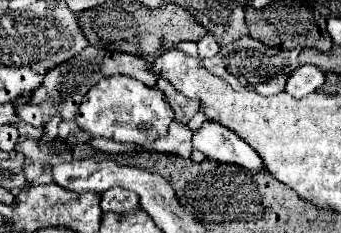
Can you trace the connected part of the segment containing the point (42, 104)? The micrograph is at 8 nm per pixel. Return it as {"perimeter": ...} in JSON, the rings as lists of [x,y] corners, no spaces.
{"perimeter":[[[85,47],[79,55],[75,55],[73,59],[61,63],[59,67],[53,67],[45,73],[41,85],[31,93],[29,101],[19,105],[19,117],[33,125],[33,127],[45,127],[53,117],[61,117],[61,121],[71,121],[75,117],[75,111],[83,99],[83,95],[101,79],[101,77],[109,77],[109,75],[129,75],[141,83],[145,83],[147,87],[155,87],[157,85],[157,77],[151,71],[151,65],[147,61],[143,61],[141,57],[135,55],[127,55],[127,53],[113,53],[113,51],[105,51],[105,49],[97,49],[97,47]]]}

